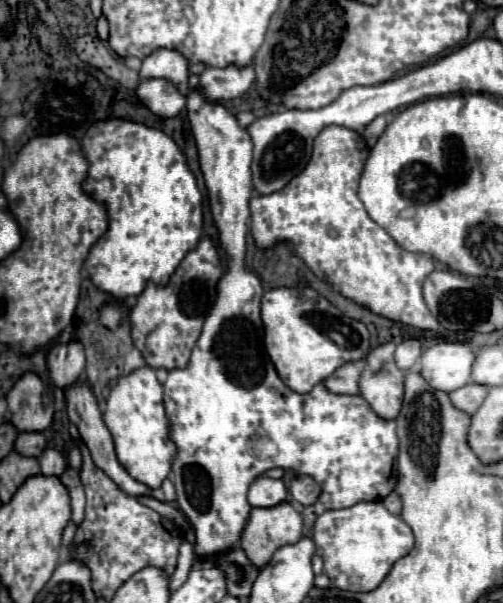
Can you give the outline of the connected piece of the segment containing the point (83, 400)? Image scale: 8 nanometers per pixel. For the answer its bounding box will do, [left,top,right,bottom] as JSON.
[65,382,177,502]

